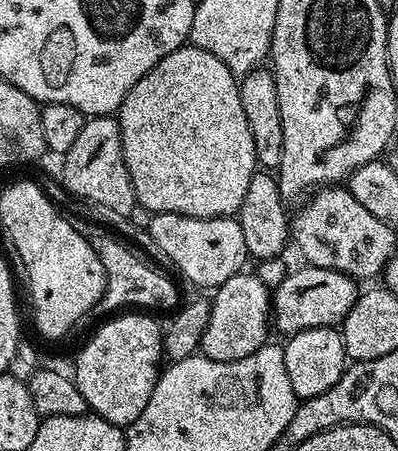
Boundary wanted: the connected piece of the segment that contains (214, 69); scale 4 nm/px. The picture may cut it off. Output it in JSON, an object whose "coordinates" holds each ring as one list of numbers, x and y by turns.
{"coordinates":[[185,44,177,51,165,55,157,67,153,67,125,96,117,114,119,130,121,131,121,147,125,155,125,167,129,171,129,179,133,183,135,200,138,204,149,207,151,214,156,213,180,213,190,217,235,217,239,212,241,203,245,199,245,191,249,191,249,179,257,171,255,160,255,148,253,147,253,131,249,131,249,119,245,119,245,110,241,108,241,95,239,94,239,81,217,55,209,55,209,51,199,49,193,44]]}

